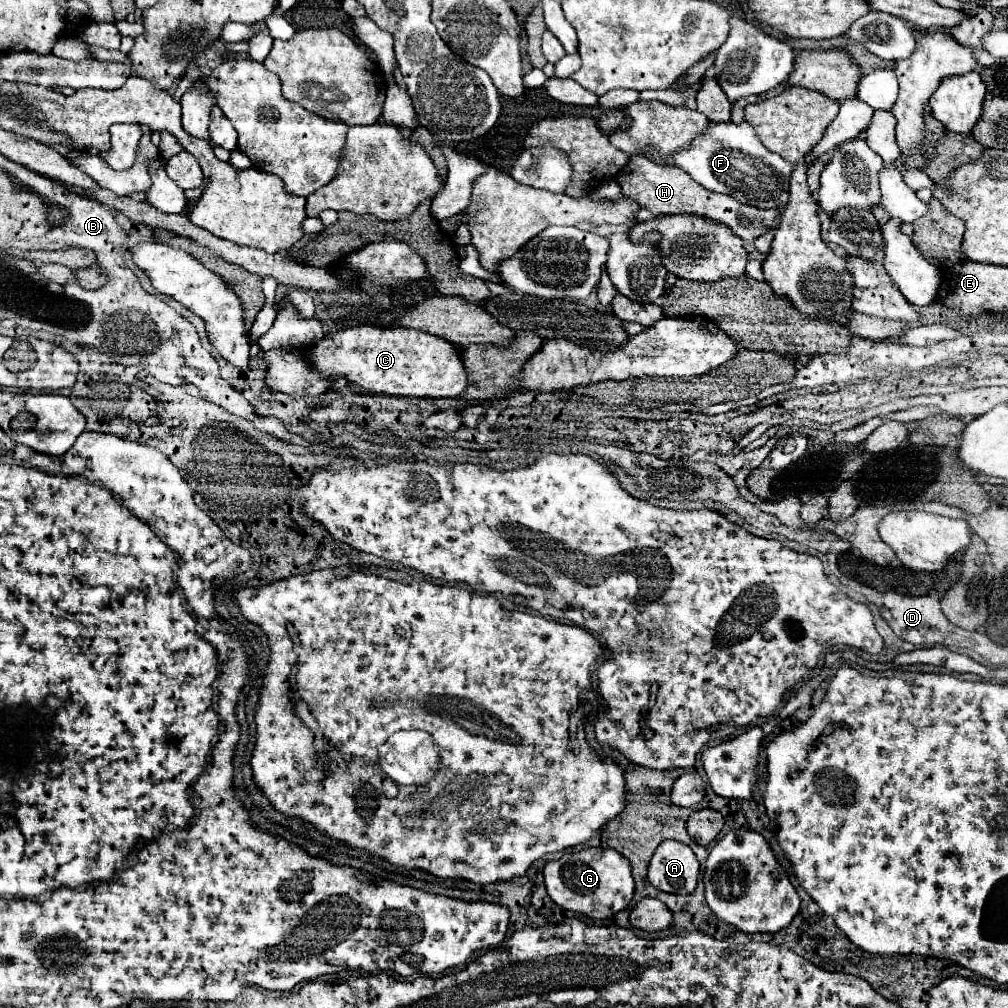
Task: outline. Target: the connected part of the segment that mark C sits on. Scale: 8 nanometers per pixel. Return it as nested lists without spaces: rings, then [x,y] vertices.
[[[362,323],[326,335],[308,349],[308,359],[324,377],[346,377],[368,393],[410,397],[460,397],[468,387],[464,361],[452,343],[428,331]]]

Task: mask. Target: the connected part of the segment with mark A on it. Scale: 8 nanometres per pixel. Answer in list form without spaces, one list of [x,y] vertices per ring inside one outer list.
[[[664,841],[648,865],[648,881],[666,893],[688,895],[696,889],[700,863],[694,851],[680,841]]]

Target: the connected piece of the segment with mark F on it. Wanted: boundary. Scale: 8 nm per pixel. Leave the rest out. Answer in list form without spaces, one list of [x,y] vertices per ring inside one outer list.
[[[710,123],[704,135],[696,135],[692,147],[678,151],[668,163],[688,171],[696,183],[702,183],[714,193],[724,193],[740,203],[760,209],[778,209],[788,203],[788,179],[792,165],[780,155],[768,151],[748,123]]]

